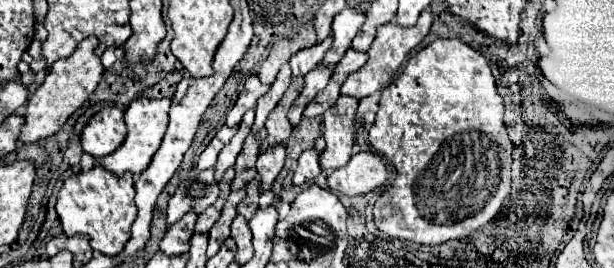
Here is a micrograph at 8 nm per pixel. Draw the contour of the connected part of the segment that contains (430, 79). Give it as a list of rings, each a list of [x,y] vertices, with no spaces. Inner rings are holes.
[[[437,39],[407,61],[399,77],[383,89],[377,119],[369,131],[373,149],[385,155],[397,171],[393,185],[381,195],[373,211],[375,225],[383,235],[439,245],[471,235],[501,211],[511,189],[513,151],[503,125],[503,113],[503,97],[497,93],[487,59],[459,39]],[[439,151],[443,151],[443,167],[439,167]]]

